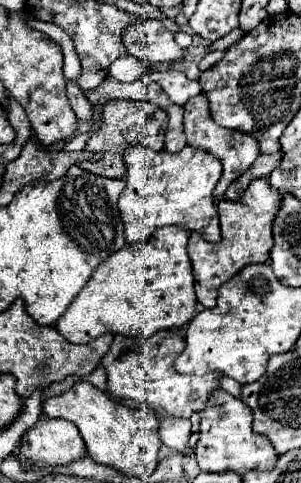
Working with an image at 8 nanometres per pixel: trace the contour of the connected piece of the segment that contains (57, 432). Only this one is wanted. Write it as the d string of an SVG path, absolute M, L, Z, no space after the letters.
M41 417L35 427L25 431L19 447L19 459L23 467L35 463L43 465L65 465L85 455L83 439L67 419Z

